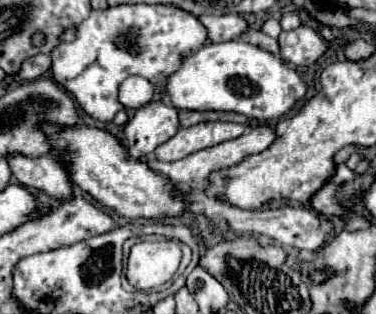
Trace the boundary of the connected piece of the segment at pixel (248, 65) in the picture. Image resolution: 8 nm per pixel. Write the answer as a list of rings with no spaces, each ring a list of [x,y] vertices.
[[[232,39],[226,43],[206,43],[182,59],[176,73],[166,79],[166,93],[172,107],[190,111],[234,111],[250,119],[270,121],[282,117],[306,93],[302,77],[280,63],[278,57]]]

